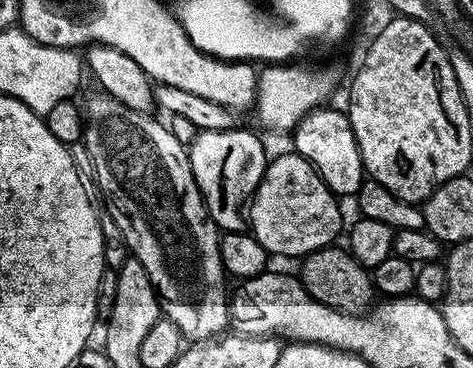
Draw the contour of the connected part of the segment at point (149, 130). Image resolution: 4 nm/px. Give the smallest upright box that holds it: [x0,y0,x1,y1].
[83,92,230,343]

